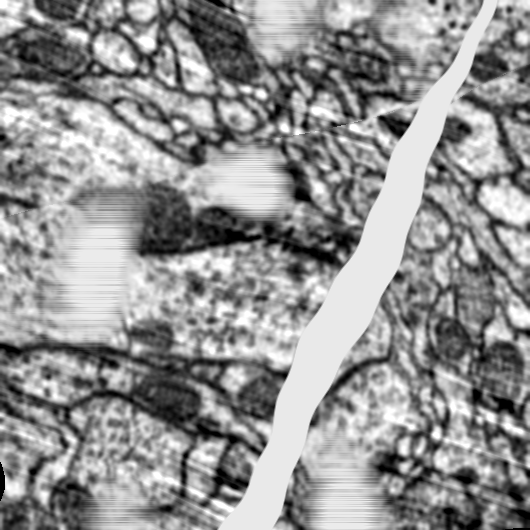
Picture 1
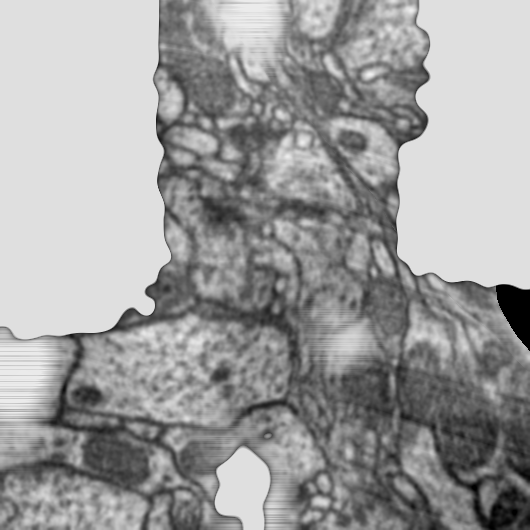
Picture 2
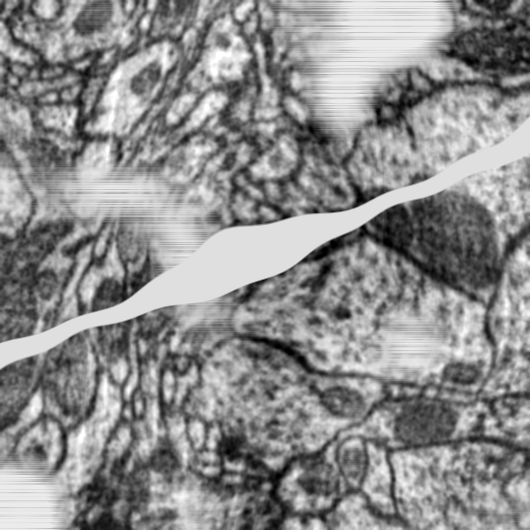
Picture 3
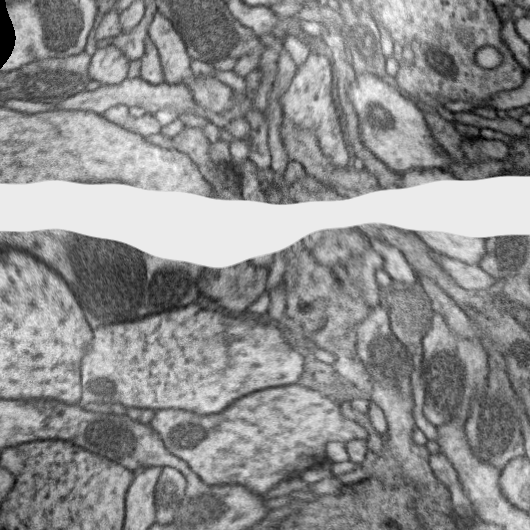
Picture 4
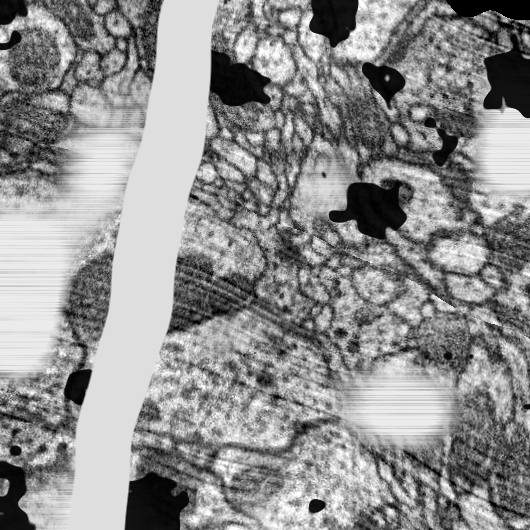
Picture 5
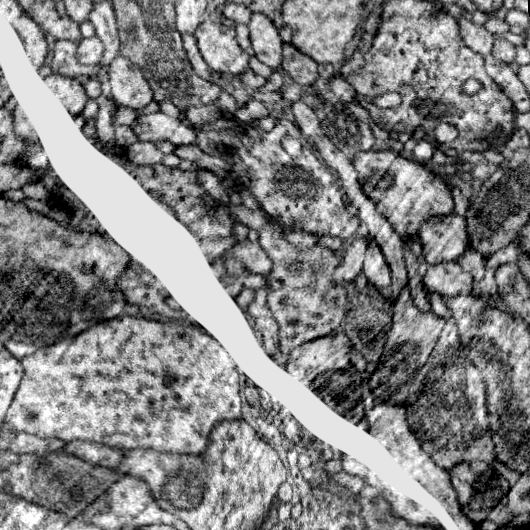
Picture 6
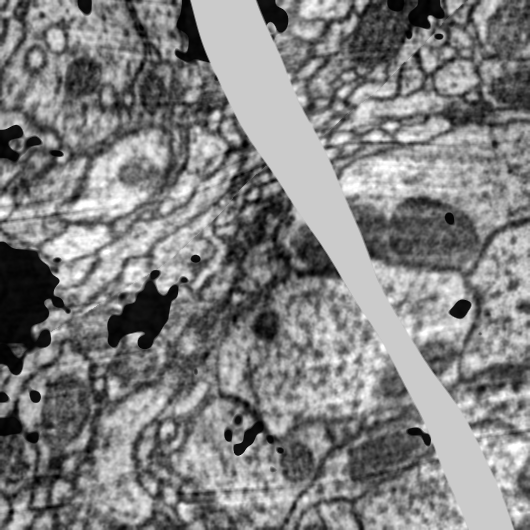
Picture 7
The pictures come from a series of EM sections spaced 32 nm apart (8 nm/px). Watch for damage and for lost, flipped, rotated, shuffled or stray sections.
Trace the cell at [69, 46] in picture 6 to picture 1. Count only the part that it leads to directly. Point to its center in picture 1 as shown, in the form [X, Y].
[113, 9]

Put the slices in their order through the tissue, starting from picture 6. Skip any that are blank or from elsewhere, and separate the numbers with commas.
6, 2, 5, 3, 4, 1, 7

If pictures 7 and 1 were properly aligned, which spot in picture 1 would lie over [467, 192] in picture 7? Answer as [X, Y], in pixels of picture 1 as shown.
[84, 175]

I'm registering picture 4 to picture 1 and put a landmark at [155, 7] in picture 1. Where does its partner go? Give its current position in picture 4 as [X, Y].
[141, 11]

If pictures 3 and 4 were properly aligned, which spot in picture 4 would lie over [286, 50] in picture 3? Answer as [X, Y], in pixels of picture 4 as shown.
[246, 95]

